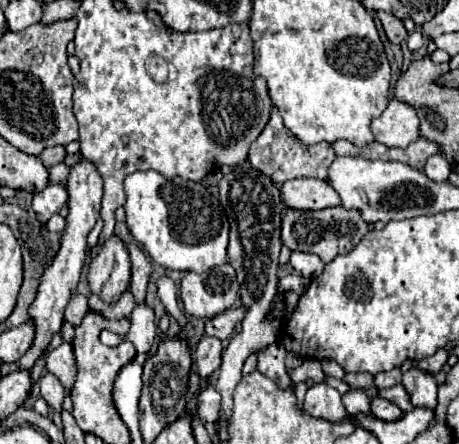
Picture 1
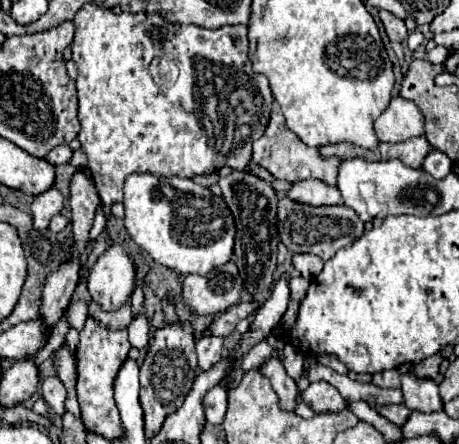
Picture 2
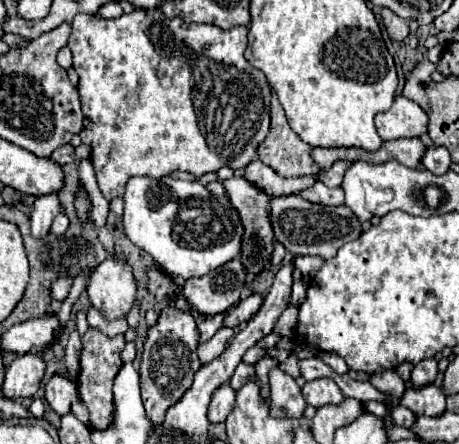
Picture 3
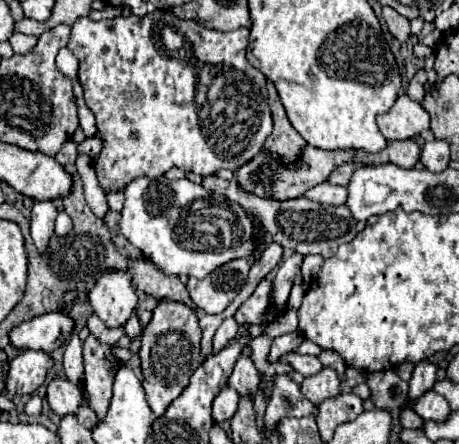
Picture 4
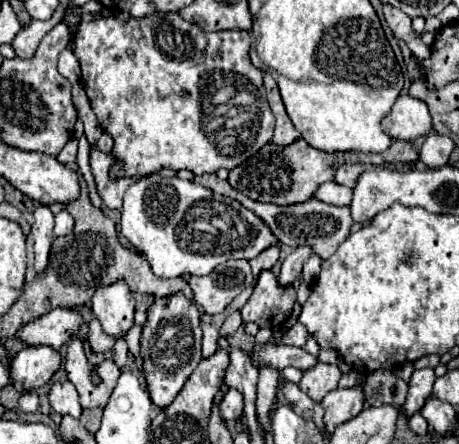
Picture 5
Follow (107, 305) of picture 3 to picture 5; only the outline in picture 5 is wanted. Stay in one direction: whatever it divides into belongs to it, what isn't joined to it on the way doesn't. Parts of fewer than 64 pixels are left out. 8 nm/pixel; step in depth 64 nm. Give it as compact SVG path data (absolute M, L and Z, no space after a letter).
M124 280L98 288L92 296L92 310L110 336L124 336L134 324L134 294Z

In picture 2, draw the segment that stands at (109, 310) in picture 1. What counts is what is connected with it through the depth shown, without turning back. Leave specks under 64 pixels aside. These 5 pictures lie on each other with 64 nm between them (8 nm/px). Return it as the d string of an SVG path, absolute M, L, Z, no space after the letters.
M94 300L90 302L90 316L96 318L100 324L104 324L110 330L118 330L118 328L126 328L132 320L132 310L130 310L130 300L124 302L122 308L118 308L116 312L104 312L100 308L100 304L96 304Z

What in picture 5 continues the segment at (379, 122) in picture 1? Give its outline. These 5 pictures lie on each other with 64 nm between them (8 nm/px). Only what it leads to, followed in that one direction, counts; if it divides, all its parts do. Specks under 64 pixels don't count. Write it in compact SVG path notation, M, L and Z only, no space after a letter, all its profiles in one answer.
M402 94L390 114L382 120L382 128L392 140L412 142L432 130L428 106L422 100Z

